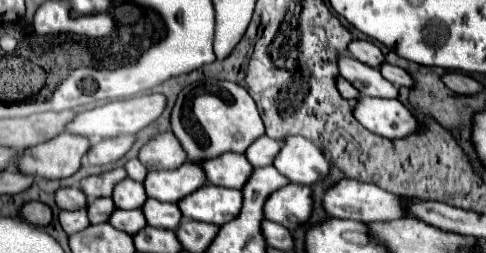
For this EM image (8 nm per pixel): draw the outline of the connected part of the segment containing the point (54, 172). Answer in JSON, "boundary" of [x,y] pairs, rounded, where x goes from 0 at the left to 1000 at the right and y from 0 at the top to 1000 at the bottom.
{"boundary":[[[132,522],[115,553],[58,585],[37,625],[37,664],[49,688],[82,704],[140,704],[165,672],[169,625],[185,593],[185,553],[160,530]]]}

